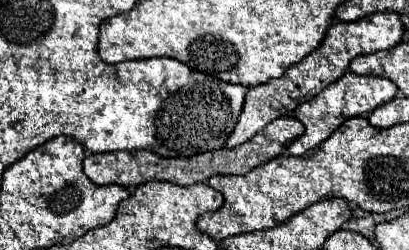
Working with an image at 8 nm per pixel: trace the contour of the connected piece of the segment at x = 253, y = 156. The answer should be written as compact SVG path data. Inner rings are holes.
M282 116L274 122L270 122L262 132L258 132L252 140L246 144L234 148L234 150L216 150L216 152L204 152L194 154L190 158L162 158L156 152L150 150L132 150L132 152L106 152L106 154L88 154L84 158L84 174L94 184L120 184L120 186L138 186L150 180L168 180L174 184L196 184L206 182L208 178L216 174L246 174L252 168L266 164L268 160L280 156L296 138L304 134L304 126L294 116Z

